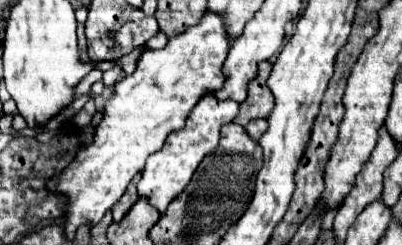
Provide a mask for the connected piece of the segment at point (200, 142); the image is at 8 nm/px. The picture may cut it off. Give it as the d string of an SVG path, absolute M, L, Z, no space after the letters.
M214 93L204 95L196 107L190 111L186 125L178 131L172 131L160 151L150 155L146 159L146 167L142 171L142 179L138 181L138 195L148 197L150 203L164 213L168 203L182 193L182 189L188 185L192 173L200 165L200 161L216 149L218 139L220 139L220 127L226 123L232 123L234 117L238 115L238 103L232 99L216 99Z

